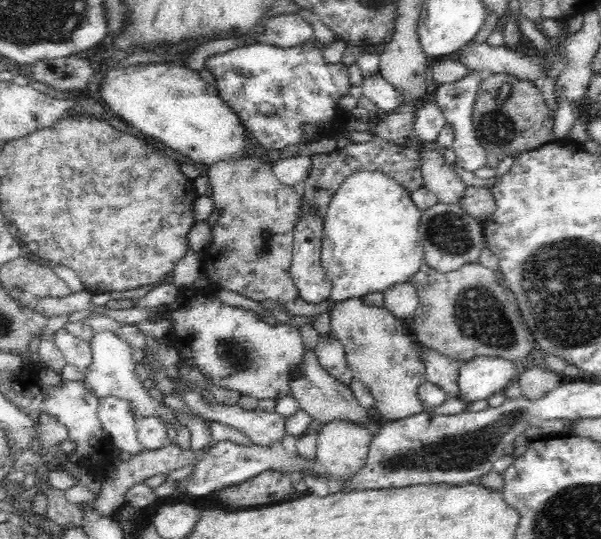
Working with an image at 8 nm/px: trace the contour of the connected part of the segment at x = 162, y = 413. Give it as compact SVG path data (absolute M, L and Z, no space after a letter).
M97 331L94 333L90 341L92 349L92 362L89 369L84 375L83 382L87 388L95 394L99 399L101 397L116 397L131 401L131 405L137 419L141 417L154 417L161 421L163 425L175 425L177 431L187 430L183 423L179 420L179 416L161 401L155 400L148 393L148 383L139 380L135 372L135 361L133 361L133 348L123 341L116 333L112 331Z

